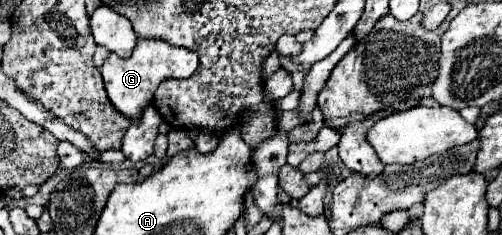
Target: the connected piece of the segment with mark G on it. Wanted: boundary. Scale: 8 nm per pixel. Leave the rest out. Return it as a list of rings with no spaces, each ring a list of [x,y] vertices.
[[[138,37],[136,47],[130,57],[106,57],[104,65],[100,67],[100,73],[104,77],[104,85],[108,91],[108,99],[114,103],[114,107],[128,115],[130,119],[138,121],[140,111],[152,101],[154,91],[162,79],[168,77],[190,77],[198,67],[198,55],[192,49],[186,47],[174,47],[162,39],[148,39],[148,37]]]

